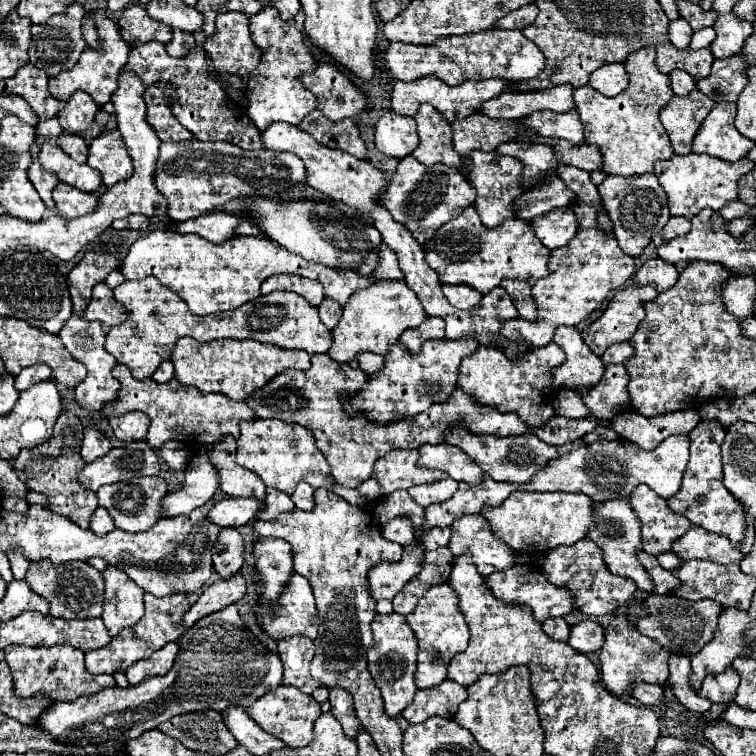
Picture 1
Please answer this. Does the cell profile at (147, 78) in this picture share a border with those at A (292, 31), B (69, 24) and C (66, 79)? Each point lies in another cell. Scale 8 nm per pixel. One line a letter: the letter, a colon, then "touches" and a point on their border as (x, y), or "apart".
A: touches (252, 121)
B: apart
C: touches (125, 63)

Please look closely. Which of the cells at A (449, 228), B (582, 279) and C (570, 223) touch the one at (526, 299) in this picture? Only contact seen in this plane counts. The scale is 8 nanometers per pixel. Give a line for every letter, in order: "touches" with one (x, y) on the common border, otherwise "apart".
A: touches (516, 278)
B: touches (536, 305)
C: apart

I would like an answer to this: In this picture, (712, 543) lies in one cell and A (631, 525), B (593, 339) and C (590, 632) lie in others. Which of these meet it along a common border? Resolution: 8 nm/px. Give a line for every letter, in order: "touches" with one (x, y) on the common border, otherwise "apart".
A: apart
B: apart
C: apart

